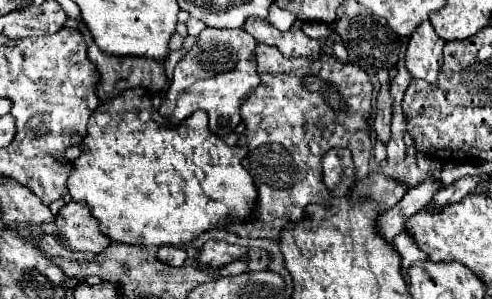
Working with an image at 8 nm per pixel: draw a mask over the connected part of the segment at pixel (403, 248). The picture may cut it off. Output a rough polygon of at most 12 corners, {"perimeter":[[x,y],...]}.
{"perimeter":[[398,233],[392,247],[402,257],[402,275],[414,261],[426,261],[426,253],[412,241],[412,233]]}

